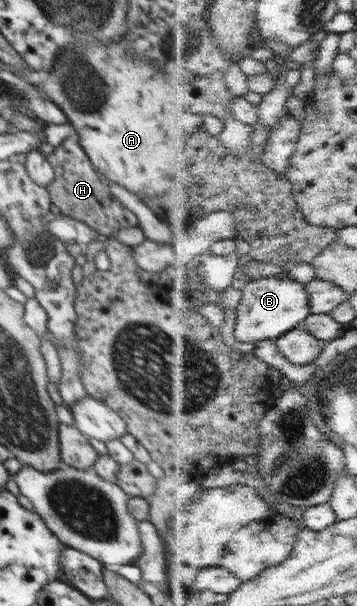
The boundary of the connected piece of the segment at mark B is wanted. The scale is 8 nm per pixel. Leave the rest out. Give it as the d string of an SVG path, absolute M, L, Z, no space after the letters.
M271 276L252 280L243 290L242 304L237 308L235 335L245 343L278 340L291 330L303 326L311 316L313 310L310 296L306 281L292 276Z

